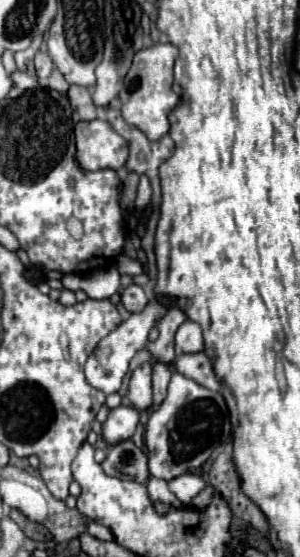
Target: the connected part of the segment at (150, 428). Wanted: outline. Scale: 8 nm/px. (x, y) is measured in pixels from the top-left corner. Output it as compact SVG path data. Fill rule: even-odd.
M174 373L168 385L168 397L150 415L146 425L150 475L170 481L188 469L196 469L226 437L230 437L230 415L224 397L218 391L210 391L196 381Z

